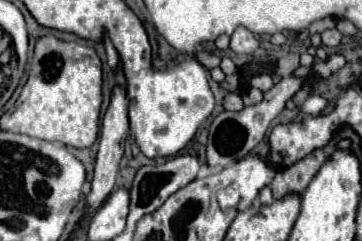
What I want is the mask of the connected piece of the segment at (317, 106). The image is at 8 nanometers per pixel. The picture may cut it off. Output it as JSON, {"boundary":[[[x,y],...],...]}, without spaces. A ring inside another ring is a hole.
{"boundary":[[[312,94],[302,106],[298,106],[298,110],[304,112],[304,114],[318,116],[318,114],[322,114],[326,110],[326,100],[322,96],[318,96],[318,94]]]}

